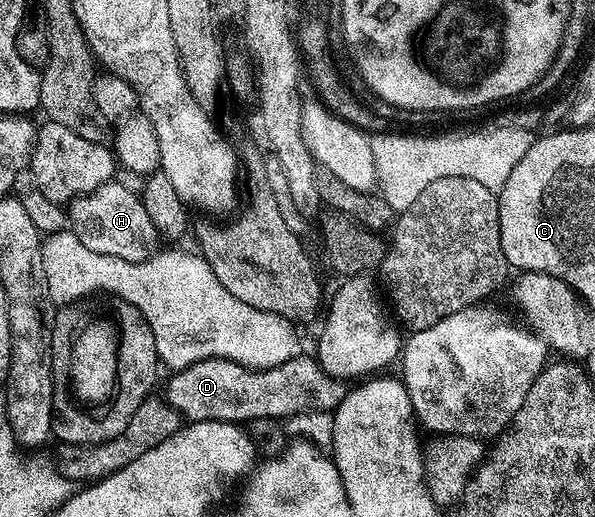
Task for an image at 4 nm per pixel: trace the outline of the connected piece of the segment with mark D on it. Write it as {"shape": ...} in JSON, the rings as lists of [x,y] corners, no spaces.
{"shape":[[[298,355],[273,368],[247,368],[238,362],[207,359],[168,377],[166,404],[185,421],[224,420],[240,424],[269,416],[279,422],[303,412],[329,412],[344,400],[345,385],[325,374],[316,356]]]}

